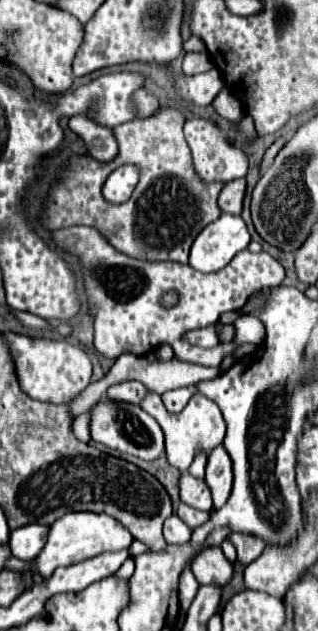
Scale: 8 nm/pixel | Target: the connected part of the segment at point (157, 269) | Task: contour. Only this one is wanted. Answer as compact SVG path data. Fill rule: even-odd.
M73 225L73 227L57 229L57 231L51 231L51 239L55 241L57 247L61 247L67 253L71 253L81 263L83 285L85 285L85 295L87 295L87 303L89 303L89 315L91 315L93 327L95 327L95 349L107 359L117 359L124 353L146 356L149 351L157 349L159 345L169 343L173 347L173 351L175 351L175 357L179 357L181 361L207 365L207 367L219 367L223 357L227 357L227 355L233 356L235 349L239 345L243 345L243 343L255 343L255 345L263 343L265 327L258 318L247 314L241 315L233 323L236 331L233 341L217 345L213 349L201 349L201 347L193 347L193 345L185 343L183 341L183 333L187 333L191 329L207 327L211 323L217 323L221 313L225 313L225 311L239 311L245 305L245 301L255 291L259 291L263 287L277 287L285 279L283 265L277 259L273 259L269 253L265 253L265 251L251 253L251 251L245 249L245 251L241 251L241 255L237 255L237 259L233 259L233 263L229 263L229 267L225 267L225 271L217 271L217 273L205 275L201 271L193 271L193 267L189 267L189 265L149 263L149 261L131 259L131 257L115 251L107 243L107 239L101 237L101 233L91 229L91 227ZM169 289L175 289L179 293L179 303L173 309L163 309L159 305L159 299Z

